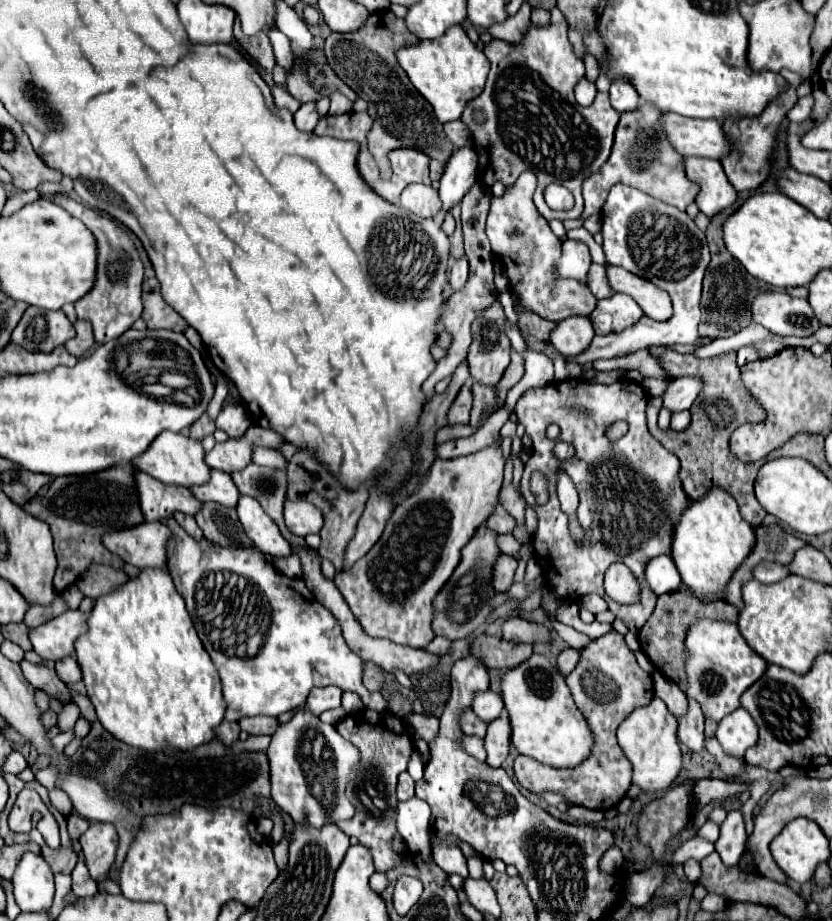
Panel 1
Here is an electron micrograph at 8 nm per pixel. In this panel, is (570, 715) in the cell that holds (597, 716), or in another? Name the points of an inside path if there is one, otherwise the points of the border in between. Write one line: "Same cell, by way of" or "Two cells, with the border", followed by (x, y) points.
Two cells, with the border (590, 756), (595, 746), (595, 740), (588, 726), (588, 721), (584, 718), (584, 715), (580, 712), (572, 698), (565, 677)

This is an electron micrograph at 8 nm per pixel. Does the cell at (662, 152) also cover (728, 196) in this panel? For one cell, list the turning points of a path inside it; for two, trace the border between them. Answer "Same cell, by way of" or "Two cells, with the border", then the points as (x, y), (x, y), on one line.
Two cells, with the border (685, 157), (686, 174), (688, 175), (688, 178), (690, 180), (697, 182), (700, 187), (699, 194), (697, 195), (695, 202)

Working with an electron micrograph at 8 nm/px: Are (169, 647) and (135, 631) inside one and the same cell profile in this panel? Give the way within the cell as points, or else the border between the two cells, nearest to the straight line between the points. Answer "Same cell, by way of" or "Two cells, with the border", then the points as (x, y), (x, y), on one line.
Same cell, by way of (151, 643)

